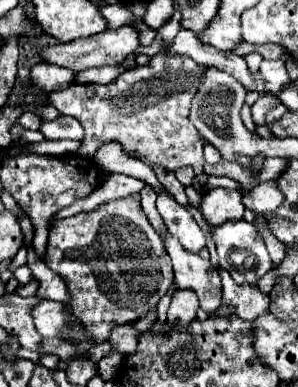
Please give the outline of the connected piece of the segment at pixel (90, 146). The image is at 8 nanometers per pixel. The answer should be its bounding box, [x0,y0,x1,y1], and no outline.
[48,54,206,170]

